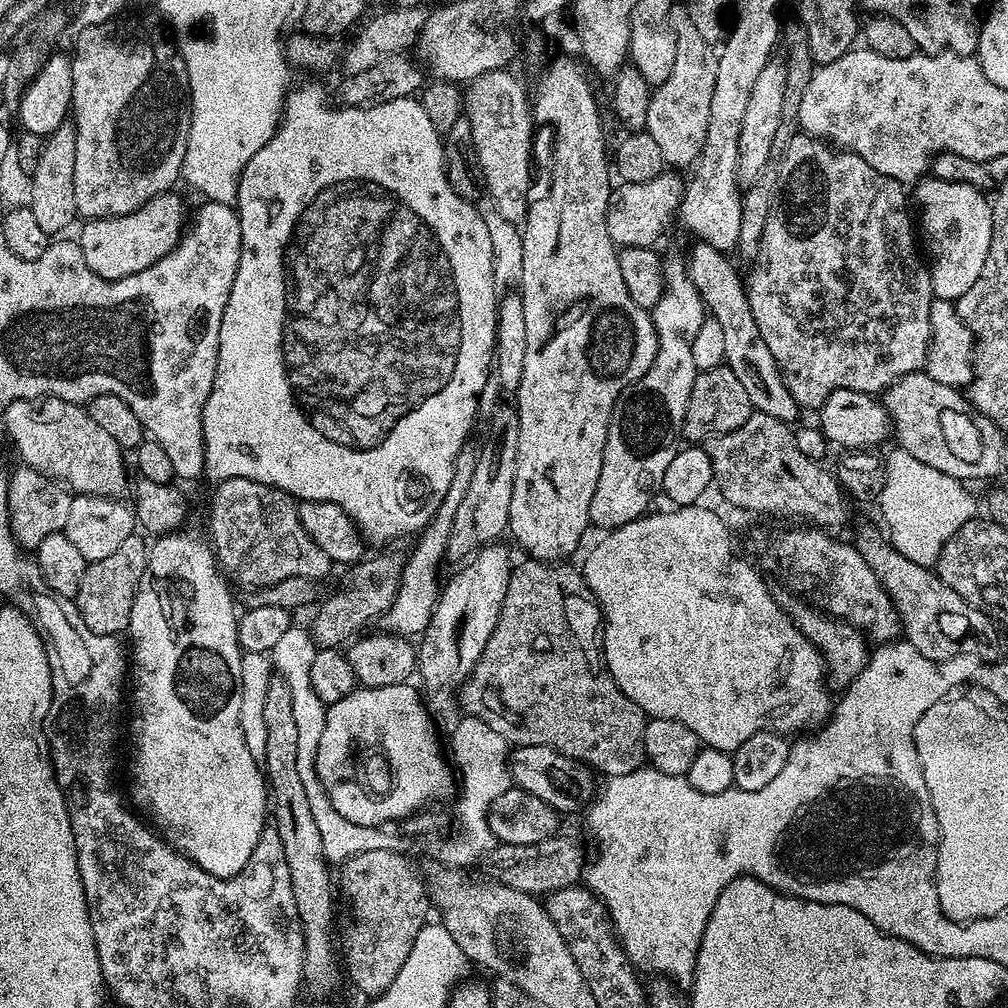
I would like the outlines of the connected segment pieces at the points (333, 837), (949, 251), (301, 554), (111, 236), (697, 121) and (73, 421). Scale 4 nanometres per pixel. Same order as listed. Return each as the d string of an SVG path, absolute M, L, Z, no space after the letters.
M296 626L286 630L278 642L274 642L270 653L270 664L279 675L283 676L286 686L290 686L290 695L294 702L294 722L298 725L298 776L302 780L302 788L306 790L306 798L310 805L310 812L318 825L324 856L329 863L341 864L353 857L354 854L365 853L368 850L395 851L394 832L391 827L385 825L368 825L363 821L355 821L344 818L335 810L318 778L316 768L316 755L318 754L318 742L322 738L322 730L326 730L327 707L314 694L314 686L310 686L310 666L302 670L302 680L298 680L298 634Z
M924 178L915 185L914 191L920 203L918 224L924 227L928 248L932 251L933 297L954 302L978 282L978 274L982 274L982 266L986 266L992 237L992 205L983 191L962 181Z
M230 478L215 485L216 493L212 496L212 505L208 508L208 528L212 531L210 543L216 553L217 561L228 568L249 589L269 588L271 584L282 582L282 578L306 578L313 582L320 579L334 568L332 559L306 534L298 518L298 504L289 493L274 484L263 484L250 478Z
M169 190L150 198L130 214L92 218L85 224L88 225L80 232L80 252L84 255L82 263L90 266L90 270L104 280L120 280L146 270L176 248L186 231L184 200L176 190Z
M680 2L673 3L670 22L676 31L678 51L674 54L674 66L670 78L655 85L650 98L650 114L646 131L662 150L665 165L687 169L695 165L702 146L706 142L706 126L710 126L710 101L714 99L714 78L718 78L718 52L694 26L694 18Z
M46 396L38 400L19 400L14 402L2 413L2 420L4 420L4 428L8 431L8 436L12 439L12 444L16 447L16 452L21 456L23 463L29 468L43 472L46 476L51 476L57 484L63 484L69 492L79 494L82 496L111 496L113 498L127 497L127 492L130 492L130 480L128 484L128 468L124 465L124 456L126 456L125 449L118 446L118 442L114 442L114 438L110 438L110 434L104 431L94 423L94 418L90 418L87 407L79 404L71 404L68 400L59 400L53 396Z

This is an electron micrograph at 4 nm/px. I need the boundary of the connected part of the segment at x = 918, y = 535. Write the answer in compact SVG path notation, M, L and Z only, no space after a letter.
M902 447L893 449L884 460L884 485L878 501L884 515L883 527L903 556L910 558L910 562L918 562L918 566L931 569L942 554L942 546L977 515L978 500L964 489L967 487L961 481L950 478L950 474L942 474L942 470L934 470L934 466L918 462L914 454Z

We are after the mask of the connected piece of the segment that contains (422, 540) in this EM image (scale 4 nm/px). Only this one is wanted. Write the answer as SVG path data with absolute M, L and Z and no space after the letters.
M465 445L459 452L455 460L454 476L450 482L450 488L446 492L445 498L438 506L431 518L421 532L417 535L417 542L414 548L409 550L405 557L403 572L400 575L400 588L395 595L394 602L391 603L390 610L383 613L376 621L379 631L388 632L392 635L407 636L414 638L423 635L428 628L430 618L436 606L436 599L439 596L440 581L438 582L438 570L441 562L447 557L447 550L450 538L451 527L454 526L454 517L457 514L459 503L466 498L467 487L474 476L477 468L477 451L471 445Z

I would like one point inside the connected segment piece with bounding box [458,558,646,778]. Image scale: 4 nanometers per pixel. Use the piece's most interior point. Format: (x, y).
(541, 681)

